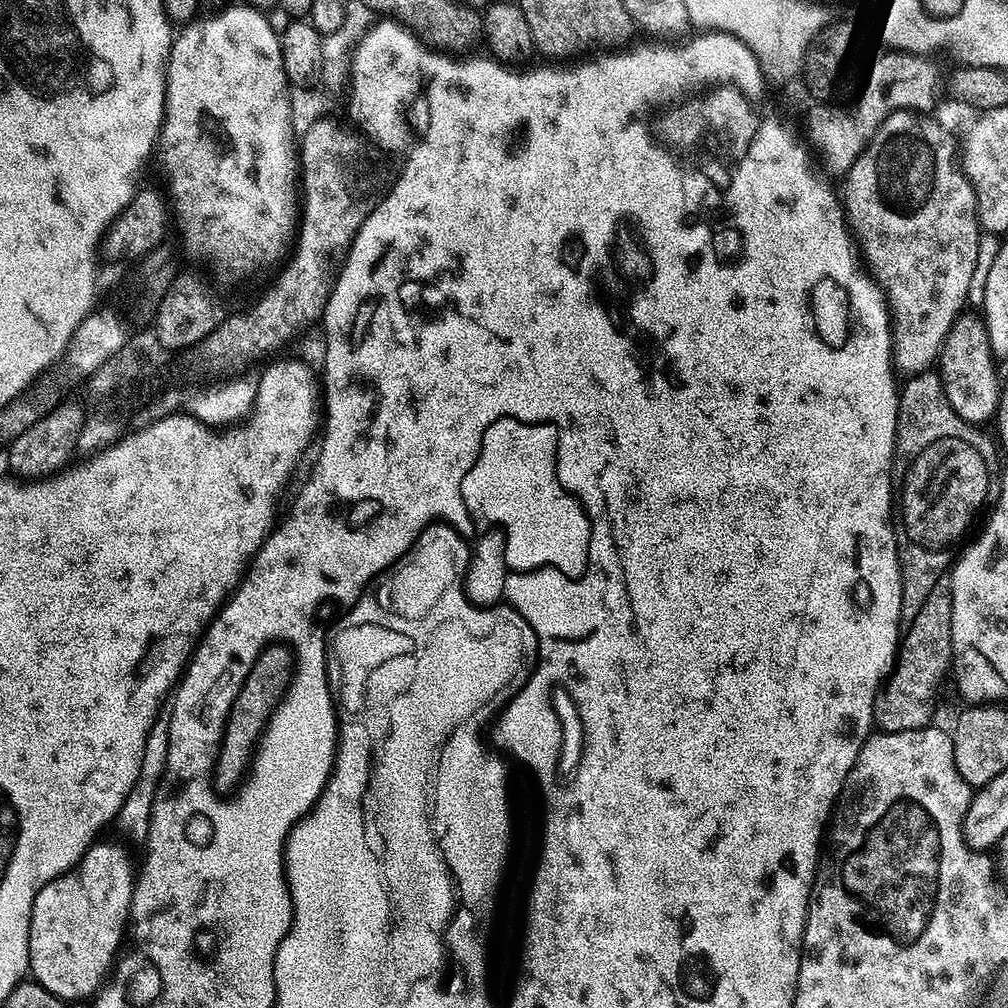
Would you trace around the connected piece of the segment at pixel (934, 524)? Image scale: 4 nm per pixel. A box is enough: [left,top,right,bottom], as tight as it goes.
[905,436,990,550]

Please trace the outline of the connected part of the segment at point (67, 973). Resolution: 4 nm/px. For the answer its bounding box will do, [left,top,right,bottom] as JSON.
[28,842,137,1002]

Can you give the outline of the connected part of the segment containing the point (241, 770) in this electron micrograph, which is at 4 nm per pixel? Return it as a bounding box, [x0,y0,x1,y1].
[214,642,294,793]

